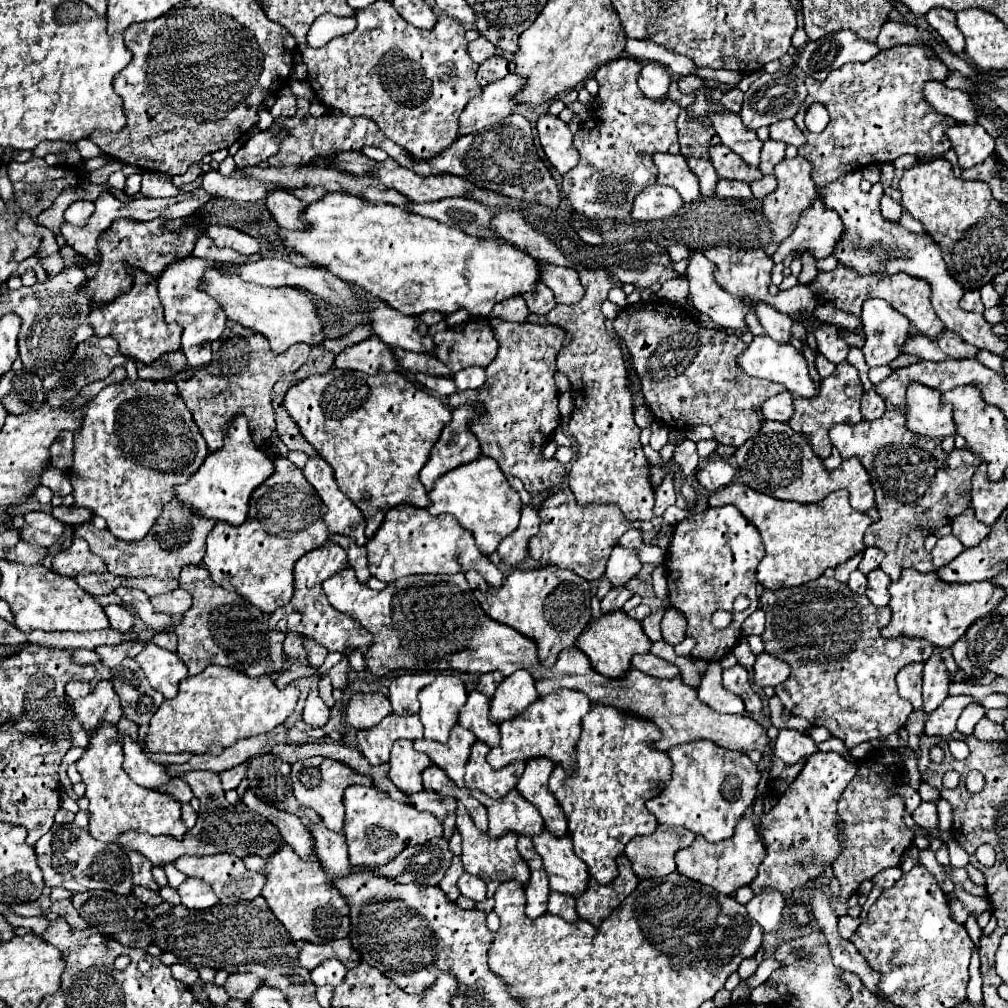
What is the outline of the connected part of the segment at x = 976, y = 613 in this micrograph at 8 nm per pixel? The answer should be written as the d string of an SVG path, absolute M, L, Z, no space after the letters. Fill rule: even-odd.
M906 568L898 582L892 582L890 588L890 610L892 620L888 626L884 626L880 632L884 638L894 636L918 636L934 646L948 648L958 638L964 636L966 628L980 616L990 614L996 604L1006 596L1004 588L992 584L990 580L984 582L972 582L972 584L950 584L944 580L938 580L936 572L914 572Z

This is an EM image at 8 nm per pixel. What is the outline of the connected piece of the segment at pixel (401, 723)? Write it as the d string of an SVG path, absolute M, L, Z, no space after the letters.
M392 712L386 718L382 718L380 724L368 730L358 730L356 734L358 748L370 764L386 762L390 756L392 742L398 738L408 738L408 740L422 738L422 722L418 714L398 716Z

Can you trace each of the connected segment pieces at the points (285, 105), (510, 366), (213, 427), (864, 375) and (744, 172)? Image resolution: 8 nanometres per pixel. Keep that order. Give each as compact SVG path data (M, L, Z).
M284 87L276 94L276 101L272 110L274 119L279 117L292 117L297 112L297 98L288 87Z
M502 322L494 328L494 334L500 350L496 360L485 368L485 384L478 390L457 391L448 397L449 405L454 409L476 402L484 404L484 414L472 422L472 432L480 440L482 454L494 458L504 474L520 478L524 488L534 494L558 486L566 474L558 460L542 458L542 446L560 424L554 374L556 354L564 344L566 332L552 324Z
M228 320L224 336L212 344L212 360L202 368L190 368L184 374L176 376L174 382L178 392L194 416L194 422L204 436L208 450L222 448L226 422L234 416L246 416L250 432L254 434L256 446L262 446L274 432L274 408L270 402L270 390L276 380L286 372L296 372L308 358L308 344L294 344L284 354L274 354L268 346L268 340L262 334L250 332L236 322Z
M850 348L850 352L848 352L848 358L846 358L856 370L858 370L858 374L860 374L860 380L862 380L862 384L864 384L864 390L866 388L870 388L872 386L872 382L868 380L868 364L864 362L864 354L862 354L862 350L860 348Z
M718 144L710 148L710 162L718 172L720 180L740 180L740 182L754 182L762 178L758 168L750 168L742 158L738 158L730 148Z

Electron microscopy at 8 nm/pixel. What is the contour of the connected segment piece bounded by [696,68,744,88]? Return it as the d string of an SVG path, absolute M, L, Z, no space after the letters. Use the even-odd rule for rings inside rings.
M696 68L698 76L702 76L704 80L716 80L720 84L726 84L730 88L736 88L738 82L742 80L742 72L734 72L734 70L710 70L710 68Z

